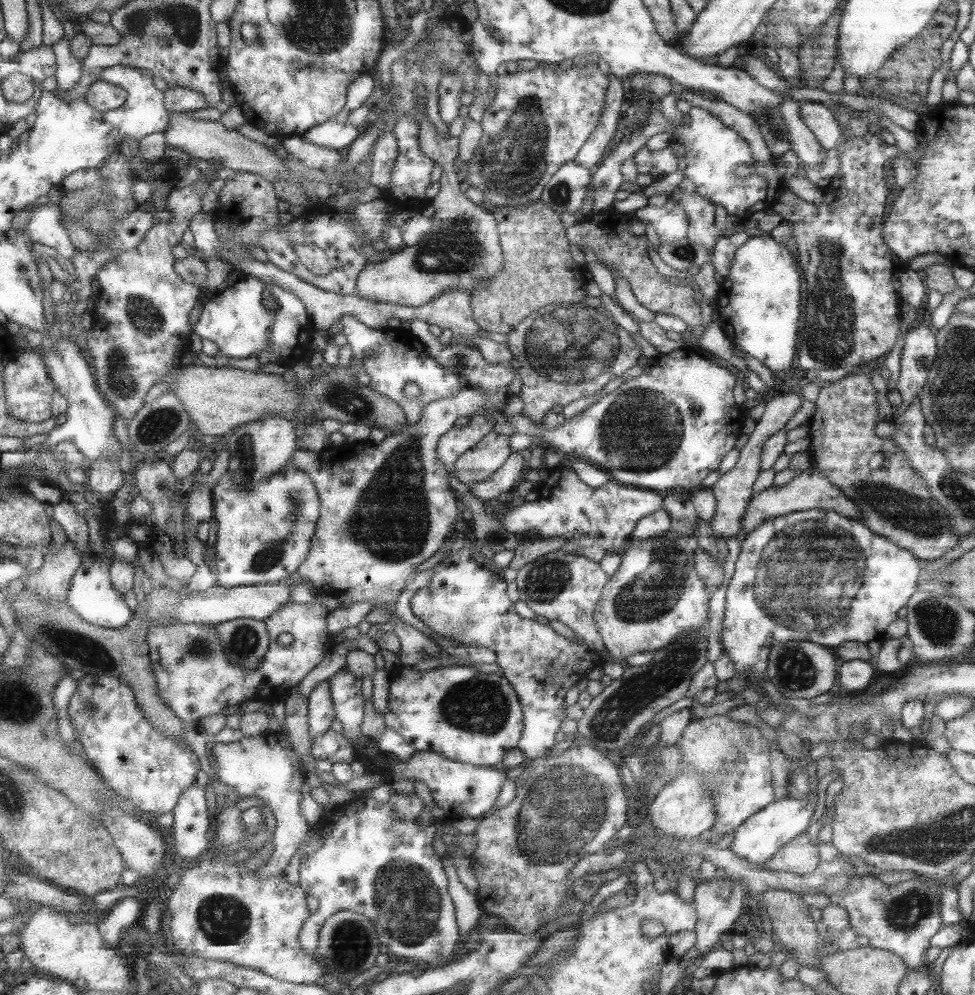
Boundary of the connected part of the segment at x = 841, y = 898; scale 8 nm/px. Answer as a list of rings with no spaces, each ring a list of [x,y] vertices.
[[[874,874],[852,879],[844,889],[828,897],[832,905],[847,910],[850,928],[858,936],[866,936],[871,947],[893,952],[908,970],[924,969],[930,939],[943,926],[938,897],[942,884],[942,880],[920,876],[888,886]]]

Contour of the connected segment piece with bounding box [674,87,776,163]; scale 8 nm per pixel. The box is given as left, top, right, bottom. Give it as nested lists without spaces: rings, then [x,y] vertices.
[[[675,87],[674,93],[677,94],[677,98],[686,100],[691,106],[708,110],[726,126],[735,130],[750,145],[754,160],[764,161],[764,163],[775,162],[776,156],[768,148],[765,138],[760,132],[760,126],[750,114],[730,105],[730,103],[720,101],[720,99],[704,98],[699,92],[692,90]]]

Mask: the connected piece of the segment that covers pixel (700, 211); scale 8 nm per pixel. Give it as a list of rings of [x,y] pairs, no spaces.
[[[679,187],[672,192],[670,198],[675,198],[679,204],[682,204],[689,219],[687,240],[689,243],[695,244],[697,248],[703,247],[713,254],[717,241],[722,237],[721,230],[716,226],[716,206],[696,193],[684,194]]]

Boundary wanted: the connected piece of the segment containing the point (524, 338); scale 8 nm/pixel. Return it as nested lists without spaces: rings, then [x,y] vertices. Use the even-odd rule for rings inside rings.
[[[586,304],[544,306],[519,322],[508,334],[505,344],[514,360],[520,364],[518,370],[522,376],[522,386],[518,400],[524,402],[524,415],[536,425],[545,425],[546,413],[556,410],[556,406],[566,406],[578,398],[598,394],[610,380],[624,374],[643,356],[631,335],[612,322],[605,308],[592,309]]]

